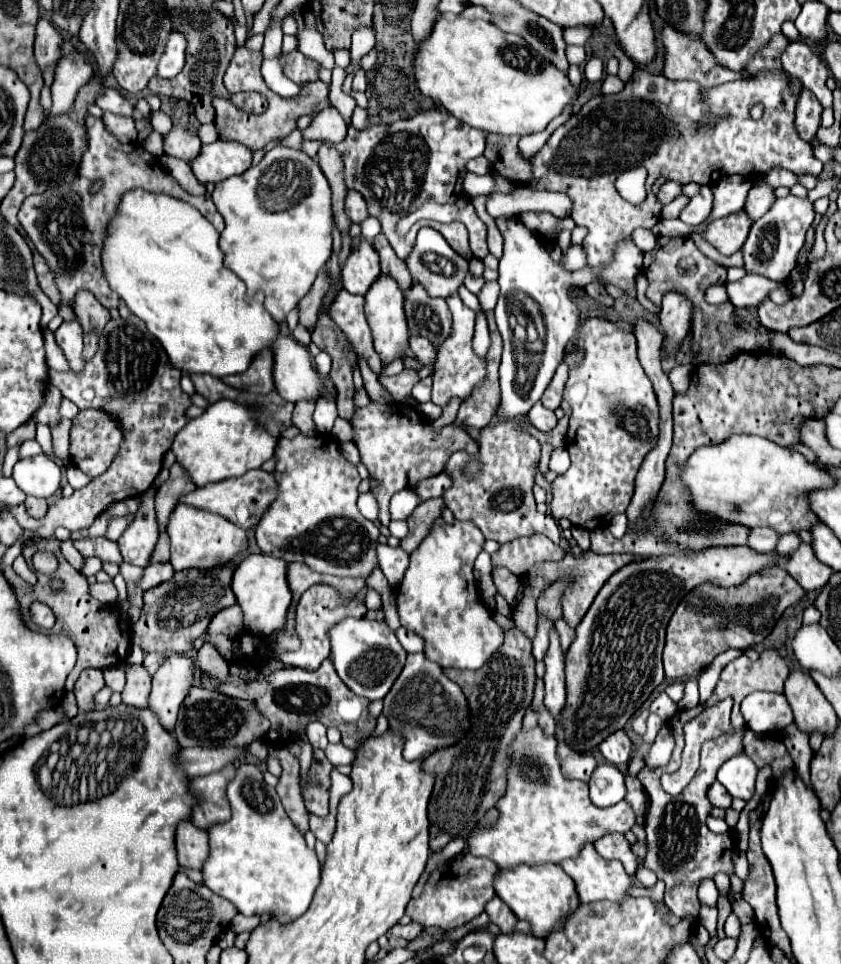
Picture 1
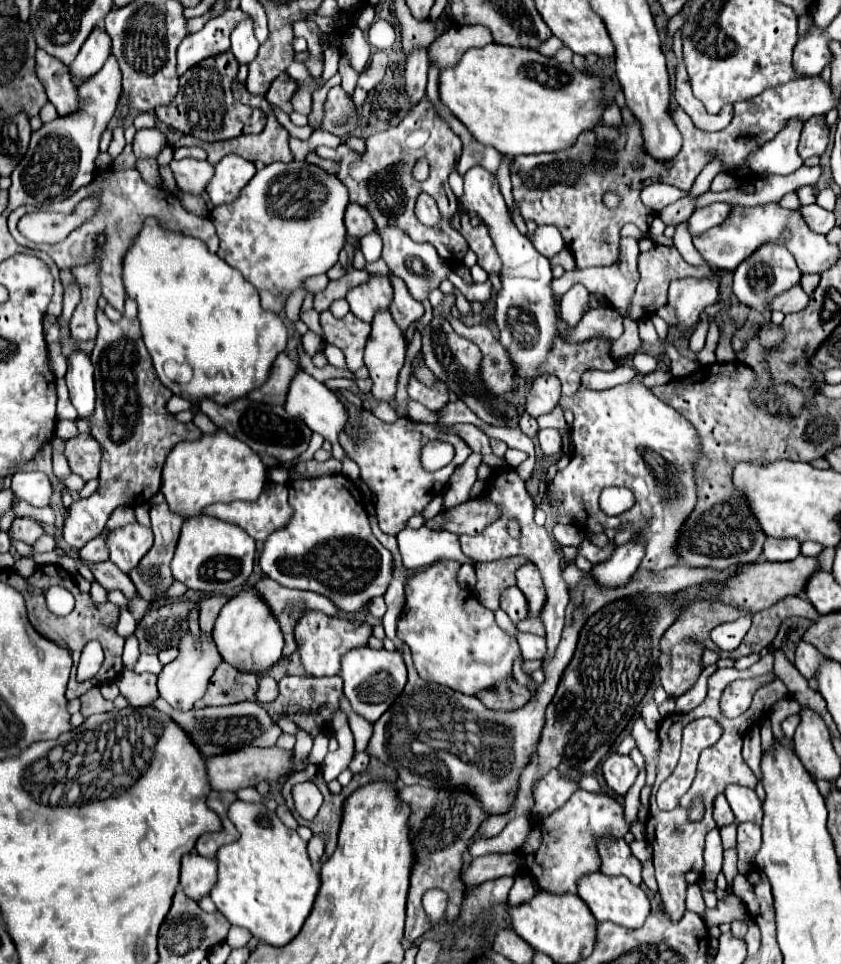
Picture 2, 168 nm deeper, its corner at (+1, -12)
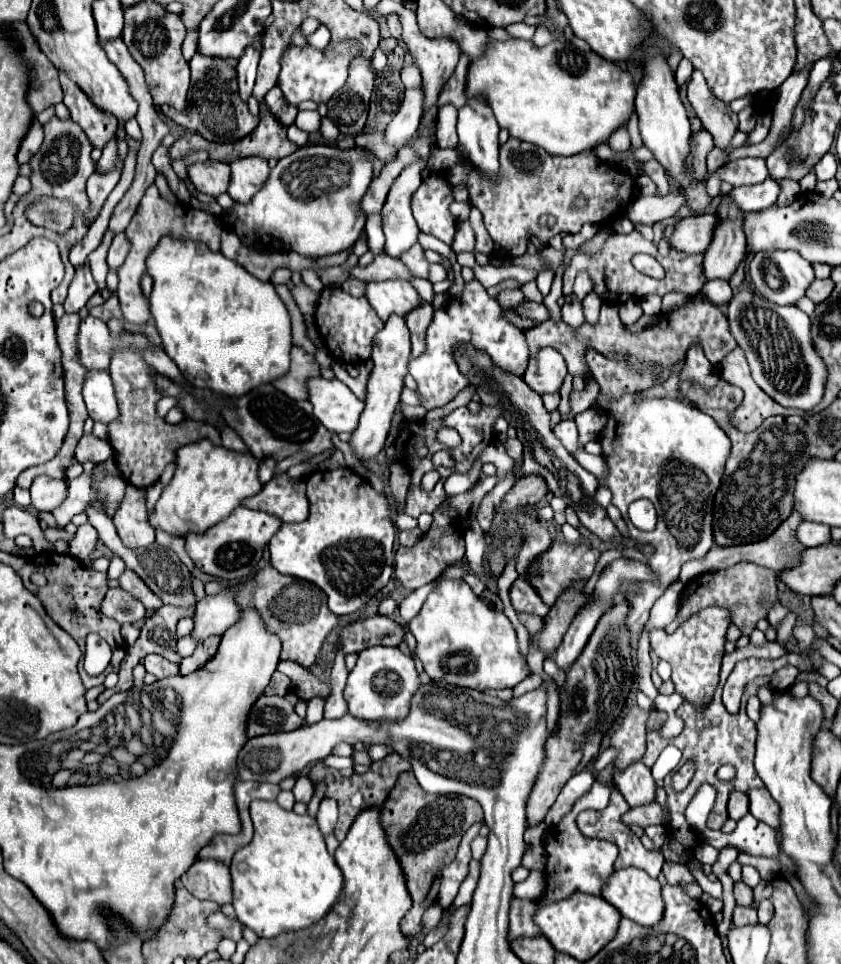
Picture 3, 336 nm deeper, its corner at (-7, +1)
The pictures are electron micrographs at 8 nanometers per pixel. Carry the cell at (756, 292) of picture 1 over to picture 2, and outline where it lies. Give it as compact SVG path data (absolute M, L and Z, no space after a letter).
M800 285L792 287L790 291L778 295L774 301L772 301L772 309L778 309L782 313L796 313L796 311L802 311L806 309L808 305L808 295L802 291Z

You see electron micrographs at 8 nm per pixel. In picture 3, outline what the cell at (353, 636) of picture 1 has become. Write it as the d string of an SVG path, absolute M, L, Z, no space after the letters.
M372 646L358 652L358 662L348 674L344 688L344 698L348 702L348 712L360 720L400 720L410 708L410 698L418 690L418 672L412 656L402 654L394 646Z

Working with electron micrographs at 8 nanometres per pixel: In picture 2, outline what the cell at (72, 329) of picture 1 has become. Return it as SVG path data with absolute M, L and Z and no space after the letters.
M74 353L68 359L66 383L70 389L70 401L78 411L80 419L90 419L94 415L94 367L86 353Z

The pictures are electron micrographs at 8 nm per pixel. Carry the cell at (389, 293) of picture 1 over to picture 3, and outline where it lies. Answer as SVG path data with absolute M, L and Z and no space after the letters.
M392 314L388 318L388 322L384 324L384 328L374 336L374 346L372 346L372 372L368 378L368 396L366 396L366 408L360 416L360 424L358 428L352 432L350 444L356 452L356 456L360 460L370 460L376 458L380 454L380 450L384 448L386 436L390 432L390 422L394 416L394 410L400 402L400 392L404 388L404 376L406 372L406 364L410 360L410 336L408 336L408 328L402 316Z

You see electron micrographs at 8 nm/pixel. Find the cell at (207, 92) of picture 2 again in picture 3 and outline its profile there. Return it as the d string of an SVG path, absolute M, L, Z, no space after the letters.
M194 54L194 58L190 60L190 70L192 70L192 82L190 82L190 90L188 90L186 112L178 112L176 108L170 108L164 104L164 106L160 106L164 116L168 116L172 122L176 122L192 132L202 134L210 142L240 140L242 136L250 134L258 126L260 116L252 114L248 110L248 104L238 94L238 78L236 78L234 66L230 66L220 56Z

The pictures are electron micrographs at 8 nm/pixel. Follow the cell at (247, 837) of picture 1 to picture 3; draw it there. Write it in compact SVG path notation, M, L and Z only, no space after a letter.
M254 800L250 804L250 816L254 822L254 838L248 846L242 846L234 854L230 864L232 906L236 910L238 920L264 938L274 938L282 932L302 930L316 924L336 904L344 884L342 872L336 866L334 858L328 854L324 836L320 834L316 820L308 814L298 816L280 808L276 802L266 800Z

